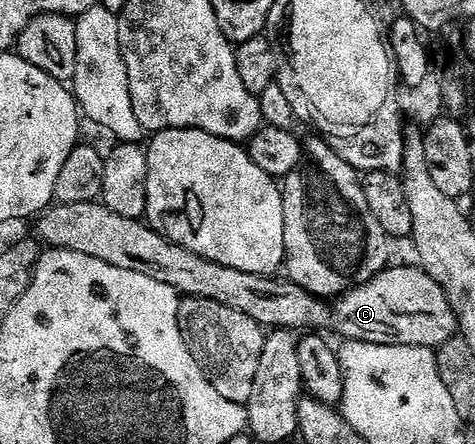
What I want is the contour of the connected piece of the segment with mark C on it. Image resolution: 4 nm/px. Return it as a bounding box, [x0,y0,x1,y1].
[37,201,459,348]

